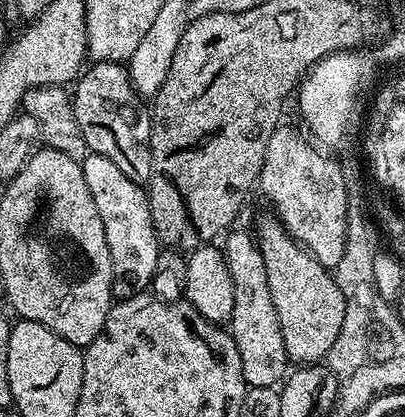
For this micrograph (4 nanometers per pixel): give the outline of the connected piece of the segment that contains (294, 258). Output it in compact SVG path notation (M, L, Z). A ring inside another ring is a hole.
M269 213L269 215L260 215L257 217L254 238L258 249L262 253L262 261L266 261L266 281L270 281L270 297L274 301L274 313L278 313L278 325L282 325L282 341L286 341L286 353L289 360L296 365L319 364L327 356L328 350L334 345L334 337L338 337L338 329L342 329L342 317L346 317L346 301L342 297L342 289L338 289L335 274L329 268L323 267L305 247L300 246L275 214Z

